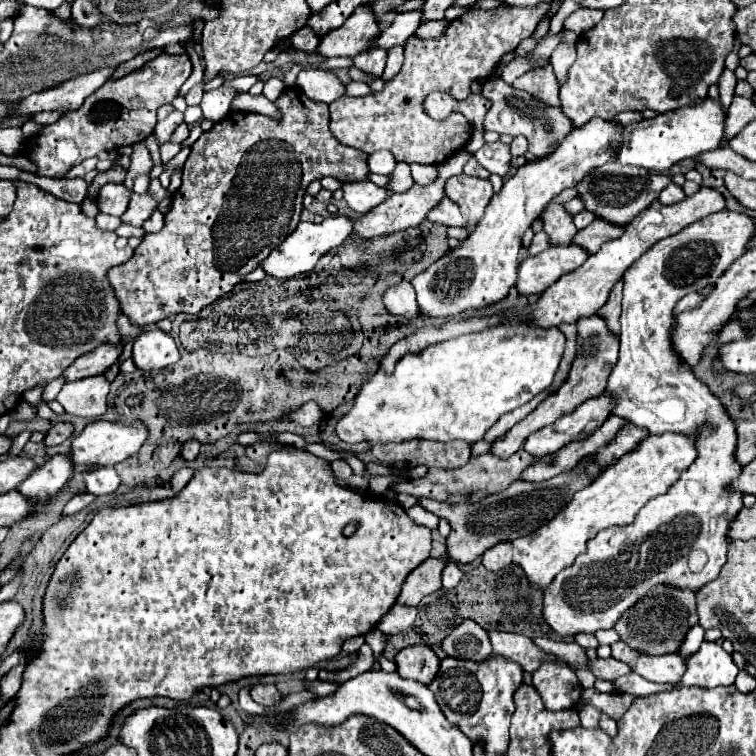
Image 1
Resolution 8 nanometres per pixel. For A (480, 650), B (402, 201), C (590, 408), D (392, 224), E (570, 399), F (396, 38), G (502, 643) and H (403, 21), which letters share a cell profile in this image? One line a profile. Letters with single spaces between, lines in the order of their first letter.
A
B D
C
E
F H
G

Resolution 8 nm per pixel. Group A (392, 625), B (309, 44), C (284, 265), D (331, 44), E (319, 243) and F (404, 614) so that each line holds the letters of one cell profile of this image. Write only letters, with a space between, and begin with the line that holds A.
A F
B
C E
D

